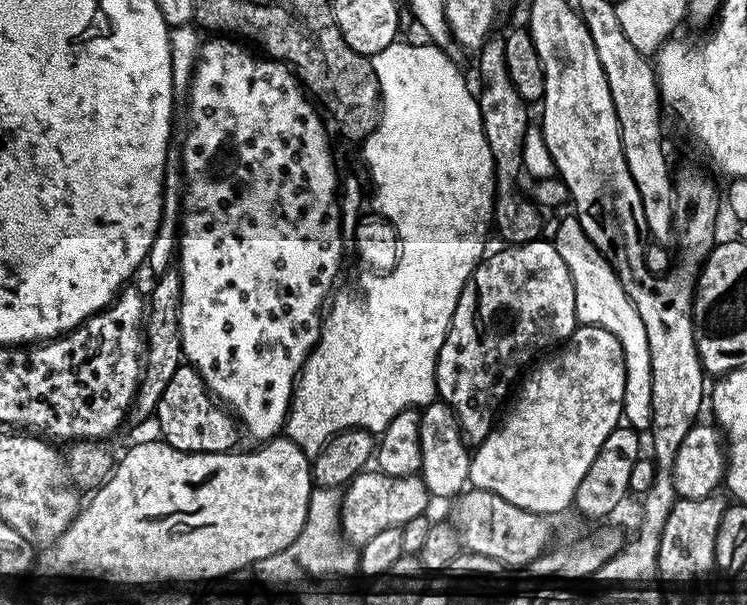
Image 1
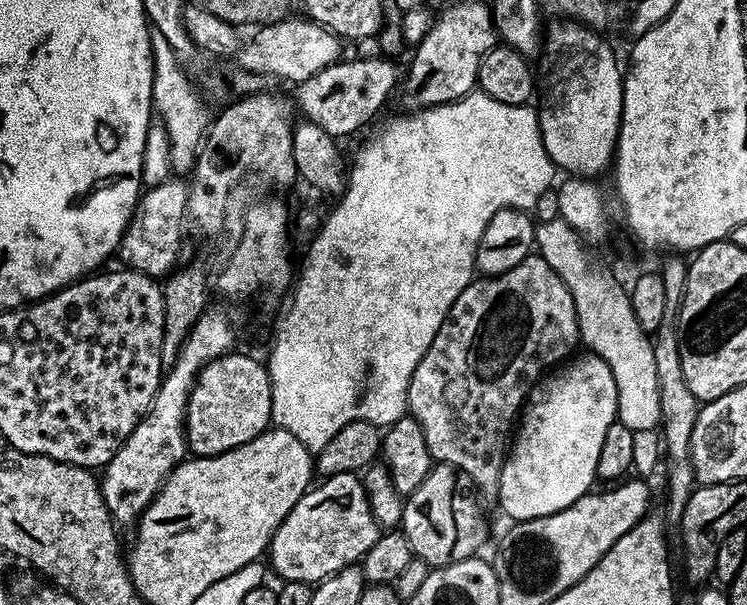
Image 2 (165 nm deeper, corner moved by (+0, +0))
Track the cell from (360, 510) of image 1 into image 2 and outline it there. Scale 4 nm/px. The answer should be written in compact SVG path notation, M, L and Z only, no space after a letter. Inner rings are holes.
M357 473L334 474L319 483L309 487L272 536L272 568L281 576L281 581L325 580L347 564L363 561L370 546L374 546L382 534L380 523L370 510L363 479Z

